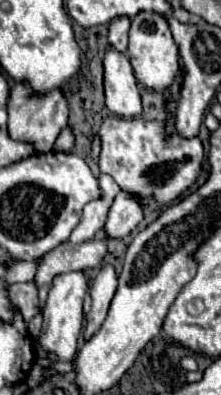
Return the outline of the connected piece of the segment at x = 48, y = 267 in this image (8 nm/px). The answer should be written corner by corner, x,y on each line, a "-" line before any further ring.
91,239
81,245
73,245
71,241
61,243
57,249
43,255
43,263
37,269
35,283
41,287
51,283
55,275
69,271
87,271
103,263
107,257
107,241

